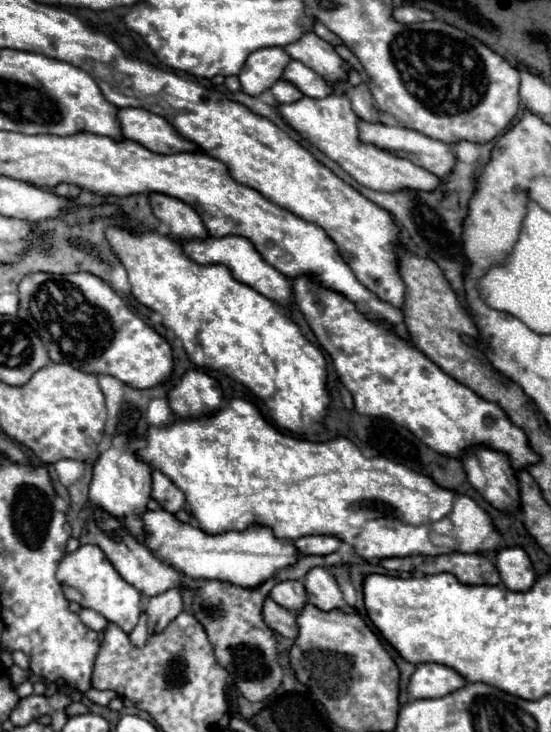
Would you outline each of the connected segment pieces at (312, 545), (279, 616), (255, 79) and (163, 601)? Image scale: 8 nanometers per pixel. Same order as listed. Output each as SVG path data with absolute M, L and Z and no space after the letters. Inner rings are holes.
M308 535L294 541L294 547L302 555L330 555L338 551L340 545L342 545L342 539L332 535Z
M270 597L264 599L262 617L264 617L264 623L272 631L276 631L276 633L280 633L280 635L284 635L288 639L296 639L296 633L298 633L298 629L296 629L296 615L290 613L288 609L280 607L278 603L274 603Z
M266 47L250 53L238 75L242 91L258 97L282 77L282 71L290 61L290 55L282 47Z
M168 589L166 593L146 599L144 607L148 613L148 629L150 633L156 633L164 629L184 609L182 593L180 589Z

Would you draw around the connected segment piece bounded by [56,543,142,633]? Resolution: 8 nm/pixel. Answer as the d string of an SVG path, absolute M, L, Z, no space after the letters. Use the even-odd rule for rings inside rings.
M86 543L86 545L80 545L76 551L66 553L66 557L60 561L56 579L64 587L64 593L70 601L76 601L86 609L100 613L110 623L120 625L126 633L130 633L136 627L142 611L142 605L140 605L142 597L130 583L126 583L118 575L118 571L112 567L112 563L108 561L108 557L102 553L98 545Z

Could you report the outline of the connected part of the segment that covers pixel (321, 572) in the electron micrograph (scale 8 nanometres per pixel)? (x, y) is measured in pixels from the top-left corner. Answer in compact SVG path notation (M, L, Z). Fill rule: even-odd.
M312 567L304 577L304 587L306 587L306 601L324 611L342 609L346 605L336 579L326 567Z

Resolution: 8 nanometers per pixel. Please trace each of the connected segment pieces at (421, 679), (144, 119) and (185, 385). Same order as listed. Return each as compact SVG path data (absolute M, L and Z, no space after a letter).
M420 663L410 677L408 695L410 699L444 697L444 693L452 693L460 685L466 685L466 681L454 669L438 663Z
M126 107L118 111L122 133L126 139L152 149L154 153L182 153L200 151L194 141L184 139L164 117L146 109Z
M188 369L180 383L168 391L168 405L178 417L214 413L222 403L222 391L214 377L200 369Z

